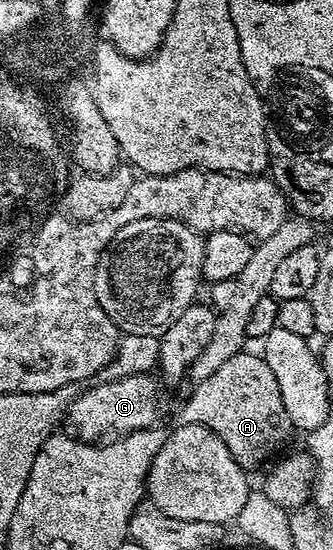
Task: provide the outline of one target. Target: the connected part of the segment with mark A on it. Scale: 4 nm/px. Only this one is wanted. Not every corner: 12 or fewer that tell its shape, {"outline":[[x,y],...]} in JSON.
{"outline":[[261,354],[197,382],[177,426],[217,434],[252,471],[293,426]]}

